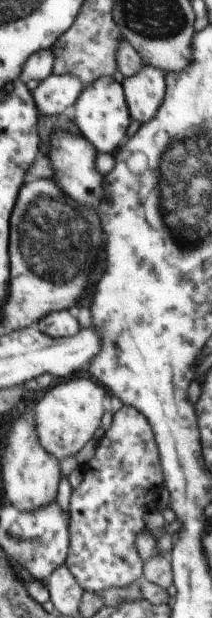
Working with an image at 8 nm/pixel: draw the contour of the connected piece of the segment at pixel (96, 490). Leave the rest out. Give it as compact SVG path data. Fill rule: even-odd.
M131 405L122 406L113 414L111 426L104 436L105 441L109 439L113 443L115 457L109 457L107 461L103 459L103 467L107 467L107 475L103 473L105 471L103 467L101 469L89 467L84 473L83 482L77 489L72 489L71 505L69 505L70 548L66 559L66 565L77 579L77 583L85 591L96 594L113 587L127 587L144 577L144 561L137 552L135 537L146 528L145 517L158 510L160 493L165 488L155 435L145 415ZM123 445L129 445L129 455L127 453L123 455L125 449Z

